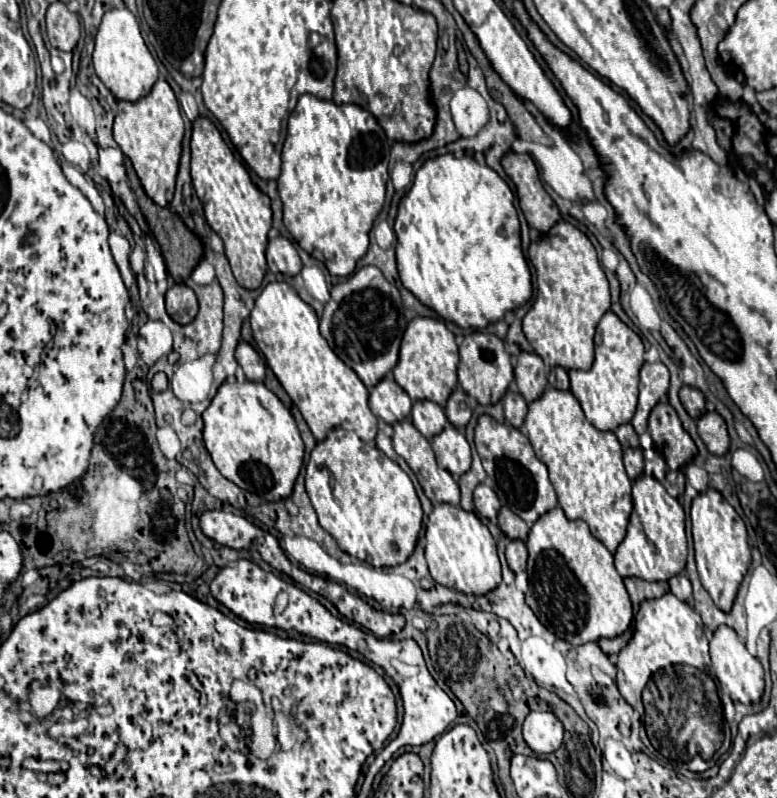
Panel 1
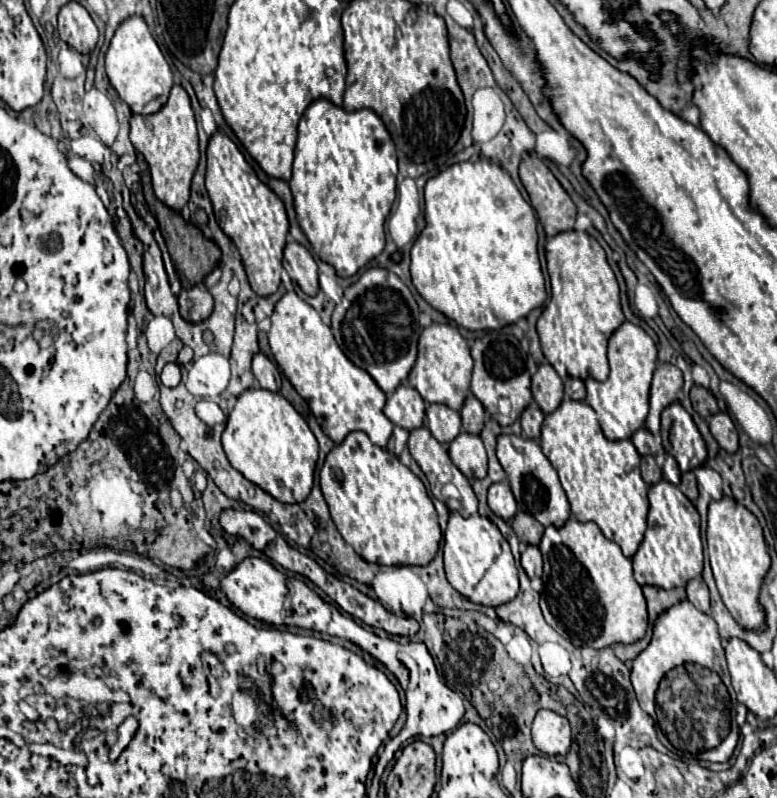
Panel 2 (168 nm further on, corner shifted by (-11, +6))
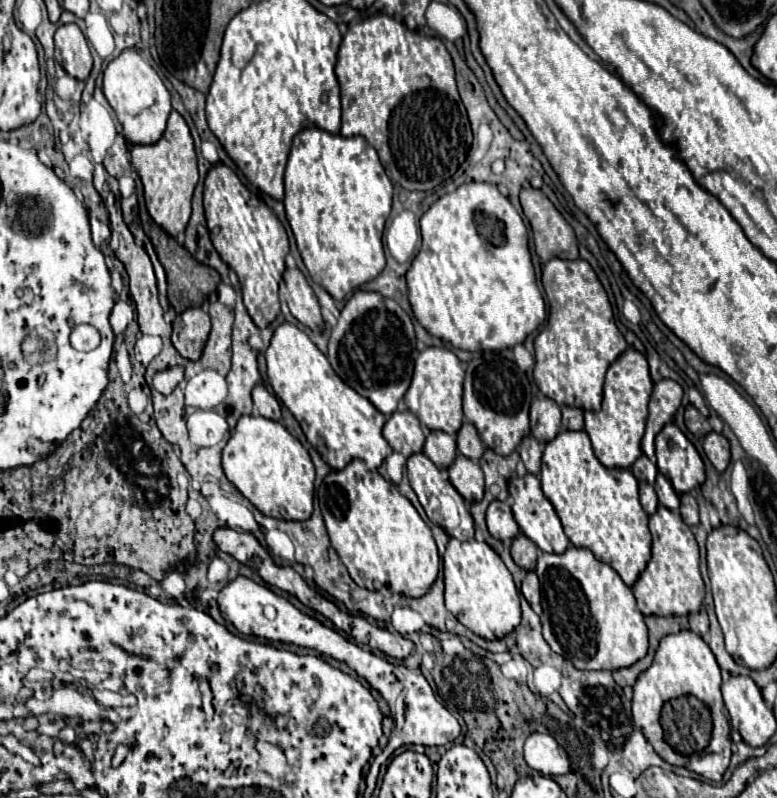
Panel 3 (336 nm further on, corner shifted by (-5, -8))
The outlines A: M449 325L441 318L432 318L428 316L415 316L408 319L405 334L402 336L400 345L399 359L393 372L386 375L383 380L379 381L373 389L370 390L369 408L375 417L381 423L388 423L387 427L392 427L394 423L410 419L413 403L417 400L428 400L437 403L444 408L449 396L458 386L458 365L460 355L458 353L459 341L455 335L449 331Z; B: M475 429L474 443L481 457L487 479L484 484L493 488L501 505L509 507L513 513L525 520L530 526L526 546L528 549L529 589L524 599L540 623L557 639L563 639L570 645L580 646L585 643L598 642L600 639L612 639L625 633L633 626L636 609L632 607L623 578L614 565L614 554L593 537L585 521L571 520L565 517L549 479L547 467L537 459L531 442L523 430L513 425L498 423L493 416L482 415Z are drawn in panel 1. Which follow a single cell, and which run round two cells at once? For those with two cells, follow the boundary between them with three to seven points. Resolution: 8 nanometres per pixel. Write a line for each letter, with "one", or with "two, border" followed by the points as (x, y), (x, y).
A: two, border (391, 373), (394, 381), (413, 402)
B: two, border (557, 506), (545, 512), (530, 526)

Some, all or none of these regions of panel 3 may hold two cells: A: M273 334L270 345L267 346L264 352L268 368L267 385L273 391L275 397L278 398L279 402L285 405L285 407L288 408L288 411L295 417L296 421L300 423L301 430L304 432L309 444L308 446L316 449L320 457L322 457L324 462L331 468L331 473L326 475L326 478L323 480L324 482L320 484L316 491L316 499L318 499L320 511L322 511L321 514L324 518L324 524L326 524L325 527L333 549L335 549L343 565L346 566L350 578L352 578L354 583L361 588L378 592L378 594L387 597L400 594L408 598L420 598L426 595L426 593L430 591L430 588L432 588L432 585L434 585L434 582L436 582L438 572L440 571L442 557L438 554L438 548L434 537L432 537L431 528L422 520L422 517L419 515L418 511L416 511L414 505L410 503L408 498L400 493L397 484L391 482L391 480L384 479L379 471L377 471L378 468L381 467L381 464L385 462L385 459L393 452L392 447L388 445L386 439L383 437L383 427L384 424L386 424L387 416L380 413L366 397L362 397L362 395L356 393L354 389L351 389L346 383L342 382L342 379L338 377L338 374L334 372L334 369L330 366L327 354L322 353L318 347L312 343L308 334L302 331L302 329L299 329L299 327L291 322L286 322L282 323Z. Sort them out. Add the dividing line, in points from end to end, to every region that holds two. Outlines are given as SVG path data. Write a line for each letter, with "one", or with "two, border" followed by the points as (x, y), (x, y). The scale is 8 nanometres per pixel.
A: two, border (331, 470), (341, 469), (354, 458), (358, 458), (368, 468), (376, 470)

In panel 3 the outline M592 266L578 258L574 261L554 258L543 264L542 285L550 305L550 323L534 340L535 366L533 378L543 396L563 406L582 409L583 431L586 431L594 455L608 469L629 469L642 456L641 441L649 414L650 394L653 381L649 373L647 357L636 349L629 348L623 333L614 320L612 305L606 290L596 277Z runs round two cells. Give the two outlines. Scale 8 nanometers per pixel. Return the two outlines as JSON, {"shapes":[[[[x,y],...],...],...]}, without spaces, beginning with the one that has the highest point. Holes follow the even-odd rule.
{"shapes":[[[[554,258],[543,264],[541,282],[543,290],[546,291],[545,299],[548,299],[550,305],[550,323],[543,325],[542,332],[534,340],[536,362],[532,370],[539,391],[543,396],[555,401],[560,408],[577,407],[583,412],[601,409],[606,373],[610,365],[629,348],[614,320],[606,290],[594,272],[592,266],[581,258],[574,261]]],[[[628,348],[610,365],[603,386],[603,400],[598,411],[584,411],[584,427],[594,455],[608,469],[629,469],[642,456],[641,441],[649,414],[653,381],[647,357],[636,349]]]]}

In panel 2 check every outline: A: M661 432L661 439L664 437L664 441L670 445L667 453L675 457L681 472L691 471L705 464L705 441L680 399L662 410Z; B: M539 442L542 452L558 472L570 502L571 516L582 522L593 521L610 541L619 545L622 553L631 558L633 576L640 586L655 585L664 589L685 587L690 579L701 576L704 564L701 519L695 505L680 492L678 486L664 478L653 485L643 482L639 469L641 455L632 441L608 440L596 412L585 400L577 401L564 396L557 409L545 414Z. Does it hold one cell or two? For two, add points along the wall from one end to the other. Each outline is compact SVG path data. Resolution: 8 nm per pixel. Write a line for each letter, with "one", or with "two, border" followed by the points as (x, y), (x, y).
A: one
B: two, border (649, 485), (646, 494), (648, 502), (646, 527), (632, 557)

